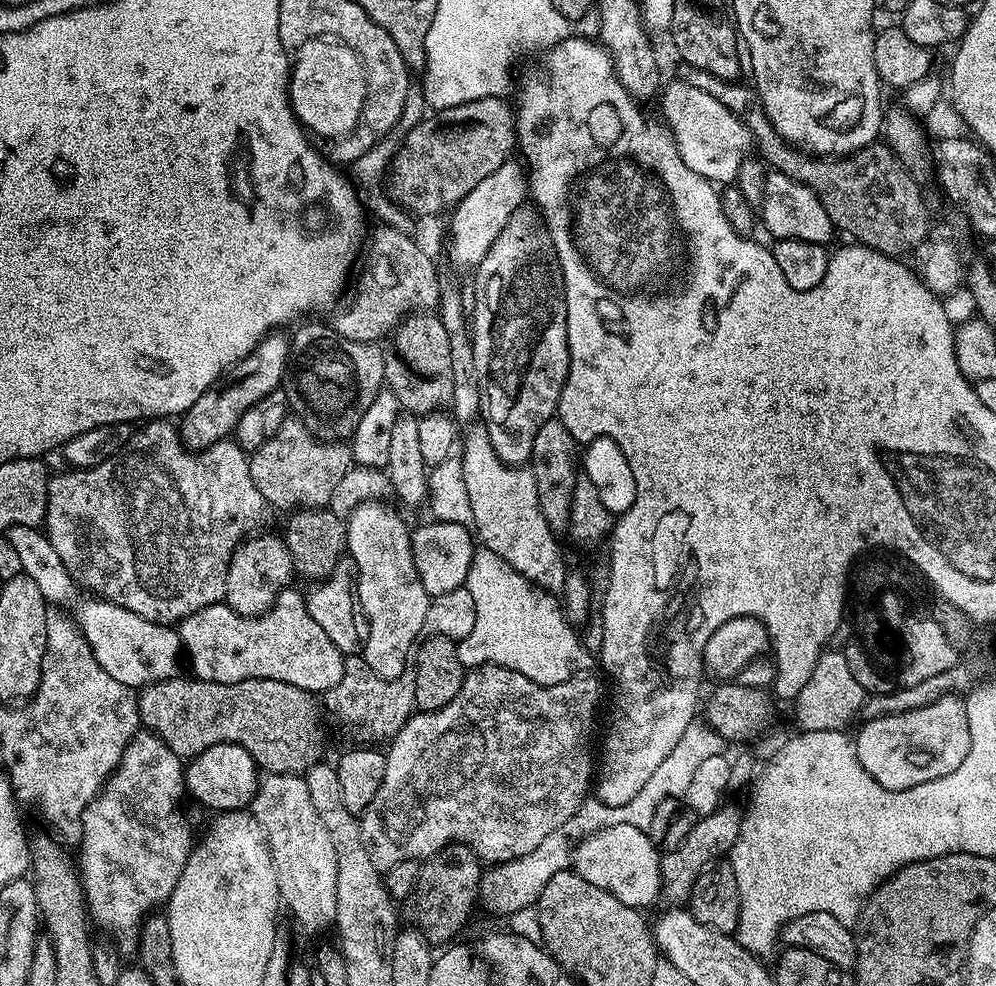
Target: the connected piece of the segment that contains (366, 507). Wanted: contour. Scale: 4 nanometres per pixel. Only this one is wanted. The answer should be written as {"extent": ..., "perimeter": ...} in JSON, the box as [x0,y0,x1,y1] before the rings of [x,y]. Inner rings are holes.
{"extent":[346,498,430,680],"perimeter":[[[380,498],[367,500],[346,517],[346,552],[356,563],[356,598],[366,621],[364,661],[378,678],[393,680],[409,667],[410,653],[424,632],[430,597],[414,566],[410,524],[384,503]]]}

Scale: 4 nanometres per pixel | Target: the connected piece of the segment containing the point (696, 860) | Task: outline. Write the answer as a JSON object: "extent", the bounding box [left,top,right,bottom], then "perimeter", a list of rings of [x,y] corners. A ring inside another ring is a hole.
{"extent":[660,802,742,906],"perimeter":[[[728,802],[721,803],[715,813],[710,816],[701,816],[696,825],[686,834],[686,838],[678,847],[663,853],[660,857],[660,891],[663,899],[672,906],[680,906],[692,895],[692,887],[702,874],[702,870],[709,864],[717,863],[727,857],[732,847],[742,836],[742,812]]]}

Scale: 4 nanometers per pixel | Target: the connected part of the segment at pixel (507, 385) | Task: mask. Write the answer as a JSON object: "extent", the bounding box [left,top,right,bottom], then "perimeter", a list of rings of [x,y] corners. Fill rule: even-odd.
{"extent":[470,206,570,466],"perimeter":[[[532,206],[516,208],[514,214],[510,214],[510,222],[502,226],[502,234],[498,234],[490,250],[486,250],[486,258],[482,258],[475,268],[472,300],[470,296],[470,339],[483,400],[482,427],[488,432],[490,446],[494,446],[498,458],[502,458],[504,464],[517,466],[531,461],[534,434],[538,434],[543,424],[557,415],[562,386],[570,366],[566,306],[561,289],[552,285],[551,270],[544,265],[543,243],[539,211]]]}

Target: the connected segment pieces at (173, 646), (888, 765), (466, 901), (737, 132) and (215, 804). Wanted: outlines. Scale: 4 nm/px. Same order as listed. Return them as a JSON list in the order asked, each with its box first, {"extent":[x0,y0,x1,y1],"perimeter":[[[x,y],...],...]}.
[{"extent":[6,526,182,690],"perimeter":[[[14,526],[8,529],[6,535],[10,546],[18,550],[23,575],[34,578],[38,590],[42,590],[42,598],[57,609],[70,610],[72,619],[94,654],[99,671],[110,674],[114,682],[122,682],[133,690],[139,690],[145,684],[175,680],[181,675],[182,645],[175,627],[155,624],[114,602],[92,594],[82,594],[70,570],[66,570],[62,558],[58,558],[58,550],[50,546],[47,535],[40,528]]]},{"extent":[854,694,970,792],"perimeter":[[[956,694],[940,696],[938,702],[913,712],[899,712],[877,720],[864,720],[861,725],[860,733],[854,736],[858,762],[862,762],[866,774],[870,774],[878,786],[891,792],[910,790],[922,782],[930,782],[934,778],[942,778],[942,774],[958,770],[970,750],[970,722],[966,722],[963,699]]]},{"extent":[406,844,482,945],"perimeter":[[[447,844],[441,852],[435,852],[421,863],[418,882],[406,907],[413,920],[409,921],[429,944],[447,945],[453,939],[451,936],[467,920],[472,903],[477,903],[481,875],[482,861],[468,844]]]},{"extent":[659,78,754,186],"perimeter":[[[673,78],[669,84],[667,81],[663,85],[659,100],[660,108],[664,111],[663,123],[672,131],[682,162],[686,162],[694,174],[717,186],[731,185],[754,148],[748,127],[734,114],[730,114],[730,110],[726,110],[718,98],[695,89],[679,78]]]},{"extent":[184,744,261,813],"perimeter":[[[219,744],[210,746],[210,750],[202,750],[202,754],[191,757],[184,769],[184,786],[189,797],[192,796],[204,808],[213,808],[213,813],[238,812],[251,805],[256,791],[260,788],[261,769],[256,767],[254,758],[242,746],[237,744]]]}]

